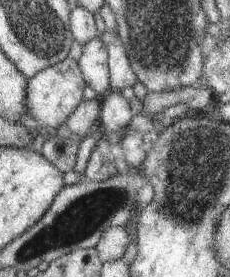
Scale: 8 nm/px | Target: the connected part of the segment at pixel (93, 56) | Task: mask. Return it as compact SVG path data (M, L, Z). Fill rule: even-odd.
M100 36L93 37L82 46L81 57L76 62L82 71L86 87L95 91L97 99L111 91L108 79L107 49Z

